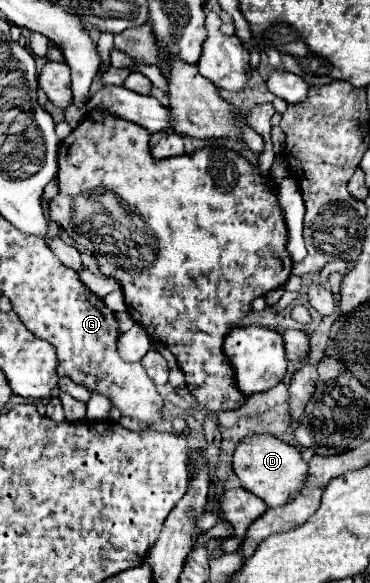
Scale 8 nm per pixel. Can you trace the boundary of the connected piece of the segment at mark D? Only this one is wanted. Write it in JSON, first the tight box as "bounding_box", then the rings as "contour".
{"bounding_box":[234,435,308,507],"contour":[[[254,435],[246,437],[234,453],[234,471],[242,481],[242,487],[260,497],[268,507],[280,507],[292,501],[302,491],[308,479],[308,461],[302,457],[302,449],[288,445],[276,437]]]}

